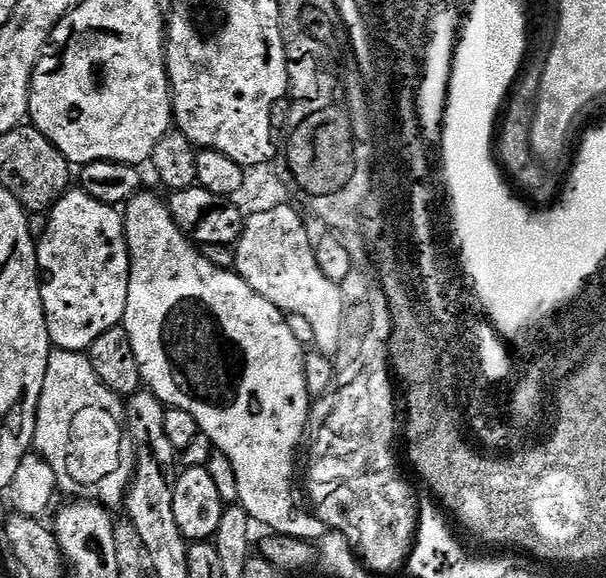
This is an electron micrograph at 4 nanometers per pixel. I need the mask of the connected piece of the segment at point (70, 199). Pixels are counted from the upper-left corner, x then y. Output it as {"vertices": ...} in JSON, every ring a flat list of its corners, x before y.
{"vertices":[[70,189,65,192,65,196,48,212,48,217,47,233,43,233,43,237,37,243,37,269,41,276,41,300,43,301,45,320,49,330,49,342,54,348,62,351,80,351,85,353,88,352,89,346,94,341,99,337,103,337,103,333,107,333,107,329,122,326,125,318,127,291,129,289,129,245,125,236,125,216,112,203,97,201,95,197,91,197,86,191]]}

